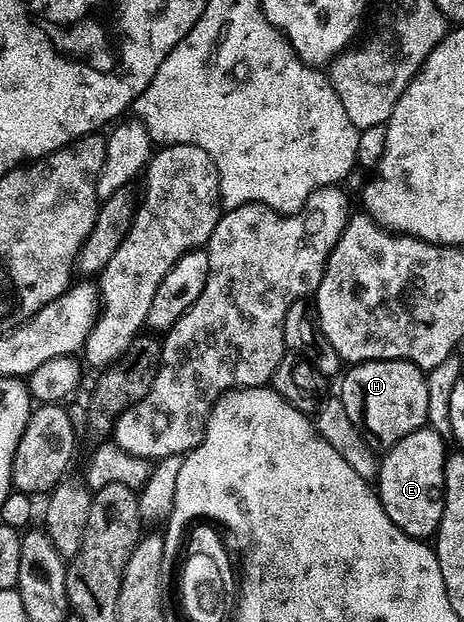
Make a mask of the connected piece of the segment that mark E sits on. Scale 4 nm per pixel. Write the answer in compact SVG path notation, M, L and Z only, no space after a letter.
M421 428L402 436L379 459L380 503L392 523L410 538L428 540L436 533L444 507L445 439L438 431Z

